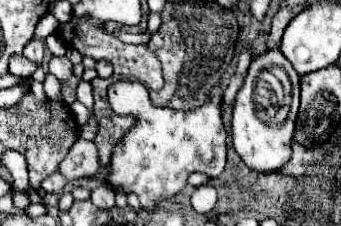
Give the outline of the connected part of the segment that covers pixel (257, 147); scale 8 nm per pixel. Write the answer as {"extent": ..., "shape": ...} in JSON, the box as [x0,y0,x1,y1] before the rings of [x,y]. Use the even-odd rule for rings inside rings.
{"extent":[233,50,299,172],"shape":[[[267,50],[259,56],[253,58],[249,72],[243,80],[243,86],[237,92],[235,98],[235,106],[233,106],[233,146],[237,150],[237,154],[241,156],[241,160],[259,172],[277,172],[289,158],[291,158],[291,136],[295,130],[295,118],[297,118],[297,110],[299,110],[299,74],[295,72],[295,68],[291,66],[291,84],[293,84],[293,102],[291,108],[287,112],[287,118],[279,124],[271,124],[271,118],[267,108],[273,104],[279,104],[279,100],[275,100],[275,92],[273,88],[263,80],[263,72],[269,70],[271,66],[283,66],[281,62],[289,62],[281,50]]]}

